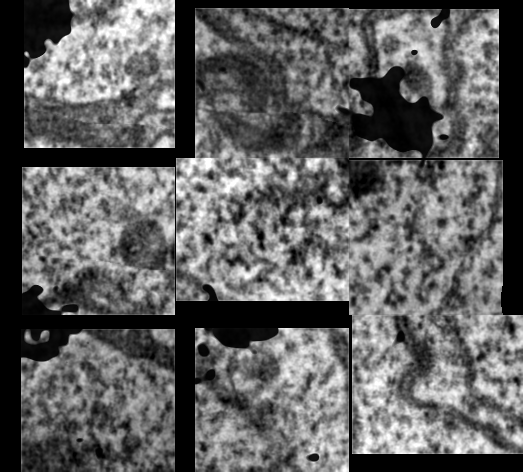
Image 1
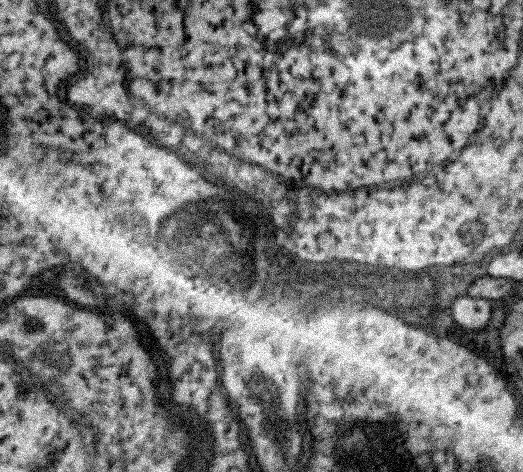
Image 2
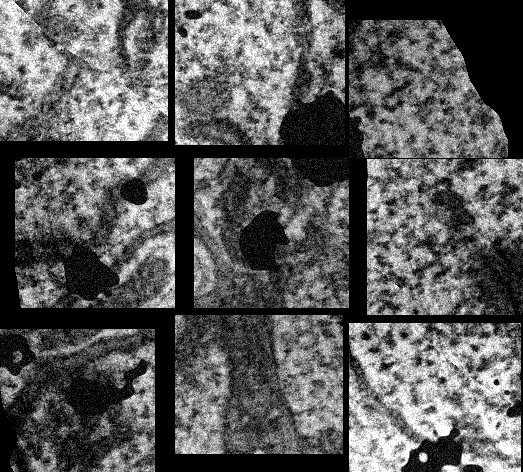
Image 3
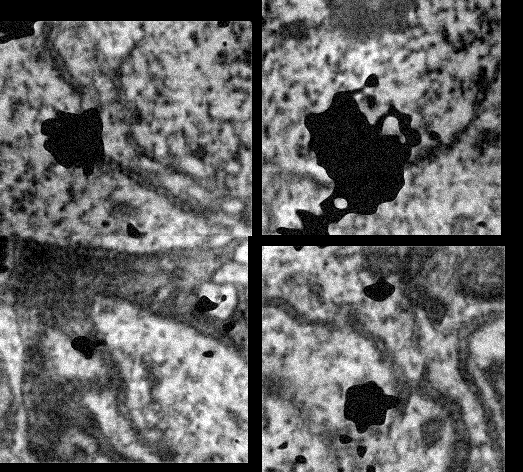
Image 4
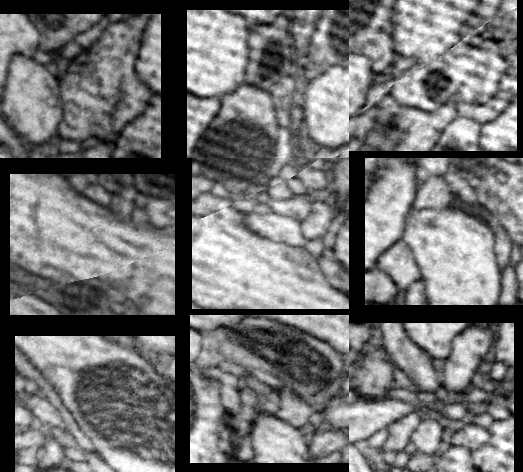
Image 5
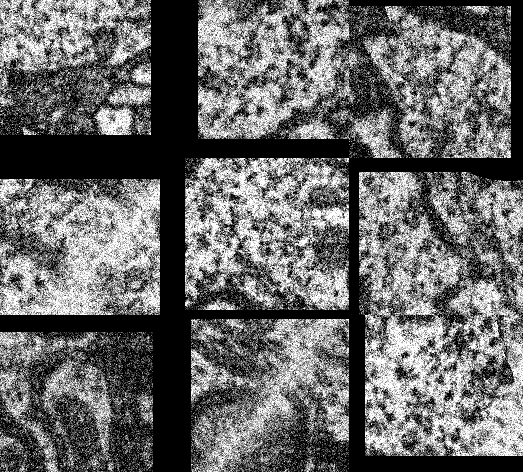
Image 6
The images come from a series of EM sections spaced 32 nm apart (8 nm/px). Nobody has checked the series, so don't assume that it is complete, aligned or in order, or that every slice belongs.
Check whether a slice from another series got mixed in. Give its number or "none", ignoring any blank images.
5

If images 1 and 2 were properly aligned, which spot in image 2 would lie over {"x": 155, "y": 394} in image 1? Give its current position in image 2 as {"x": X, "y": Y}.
{"x": 454, "y": 374}

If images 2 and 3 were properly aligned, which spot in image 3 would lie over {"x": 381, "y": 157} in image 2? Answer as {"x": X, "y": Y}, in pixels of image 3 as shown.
{"x": 384, "y": 361}

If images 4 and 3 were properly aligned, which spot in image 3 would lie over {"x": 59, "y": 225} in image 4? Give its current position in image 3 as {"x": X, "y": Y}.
{"x": 230, "y": 18}

